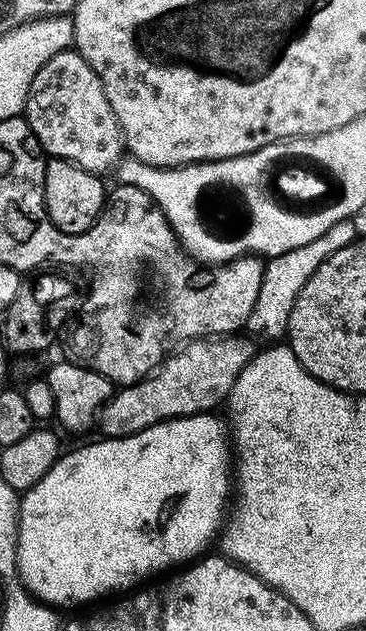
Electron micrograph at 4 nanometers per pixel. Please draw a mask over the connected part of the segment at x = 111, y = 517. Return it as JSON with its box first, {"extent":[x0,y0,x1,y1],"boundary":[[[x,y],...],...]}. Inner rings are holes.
{"extent":[17,414,233,610],"boundary":[[[215,414],[182,416],[176,420],[162,420],[159,424],[149,426],[132,436],[121,436],[108,440],[99,438],[96,444],[87,444],[84,448],[73,449],[72,452],[64,451],[59,461],[49,470],[49,474],[45,474],[45,478],[41,478],[27,492],[22,493],[19,501],[19,537],[17,538],[17,566],[19,567],[17,579],[19,583],[41,603],[50,604],[59,610],[71,608],[74,604],[87,604],[90,600],[101,599],[102,596],[112,595],[111,597],[114,597],[115,588],[123,584],[123,568],[131,564],[131,488],[135,488],[135,573],[132,574],[131,580],[135,586],[139,586],[176,566],[186,565],[202,557],[208,551],[207,543],[215,535],[215,539],[220,535],[225,524],[225,513],[229,508],[227,491],[230,488],[232,491],[233,488],[233,444],[229,439],[228,421],[218,420]]]}

